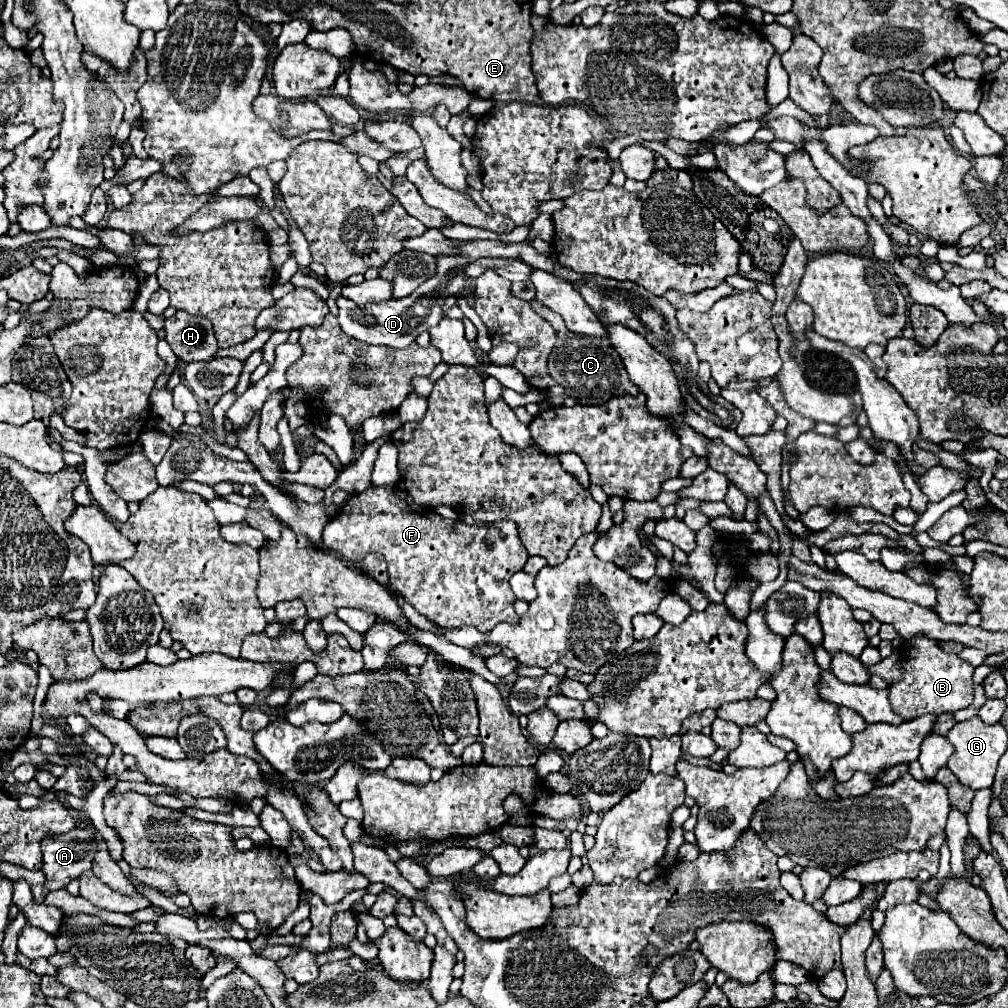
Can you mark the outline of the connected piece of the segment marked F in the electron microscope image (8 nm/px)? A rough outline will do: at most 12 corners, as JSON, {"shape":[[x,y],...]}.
{"shape":[[406,490],[350,494],[322,542],[446,630],[518,624],[512,520],[466,526]]}

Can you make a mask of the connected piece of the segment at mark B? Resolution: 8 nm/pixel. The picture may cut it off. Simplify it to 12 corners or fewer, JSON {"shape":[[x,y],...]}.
{"shape":[[936,640],[902,644],[904,678],[890,686],[904,720],[972,704],[974,666]]}

